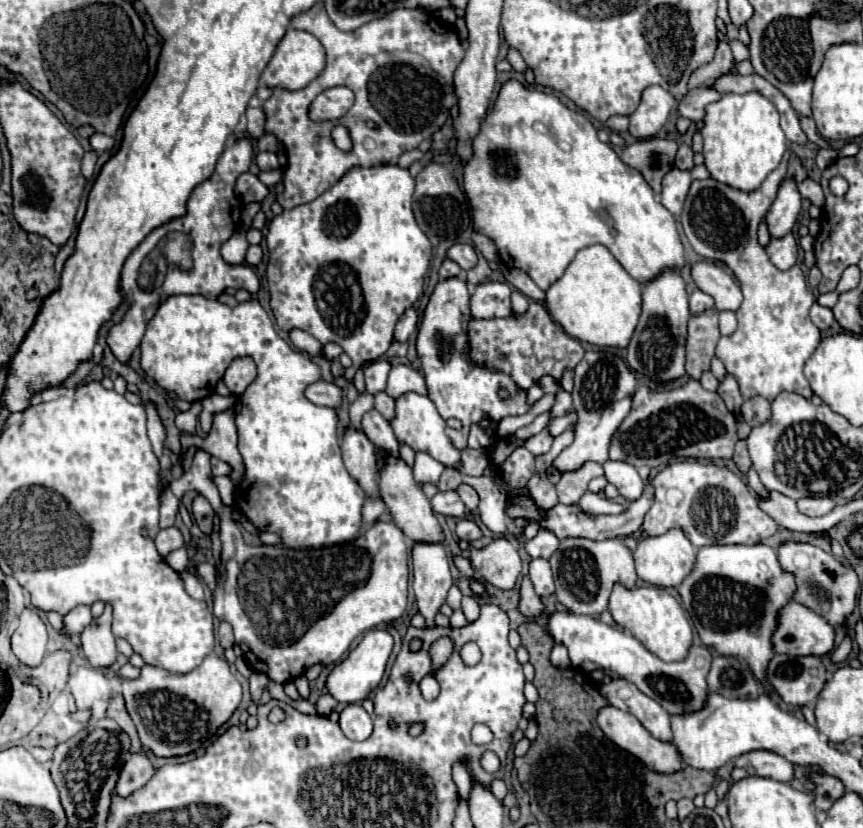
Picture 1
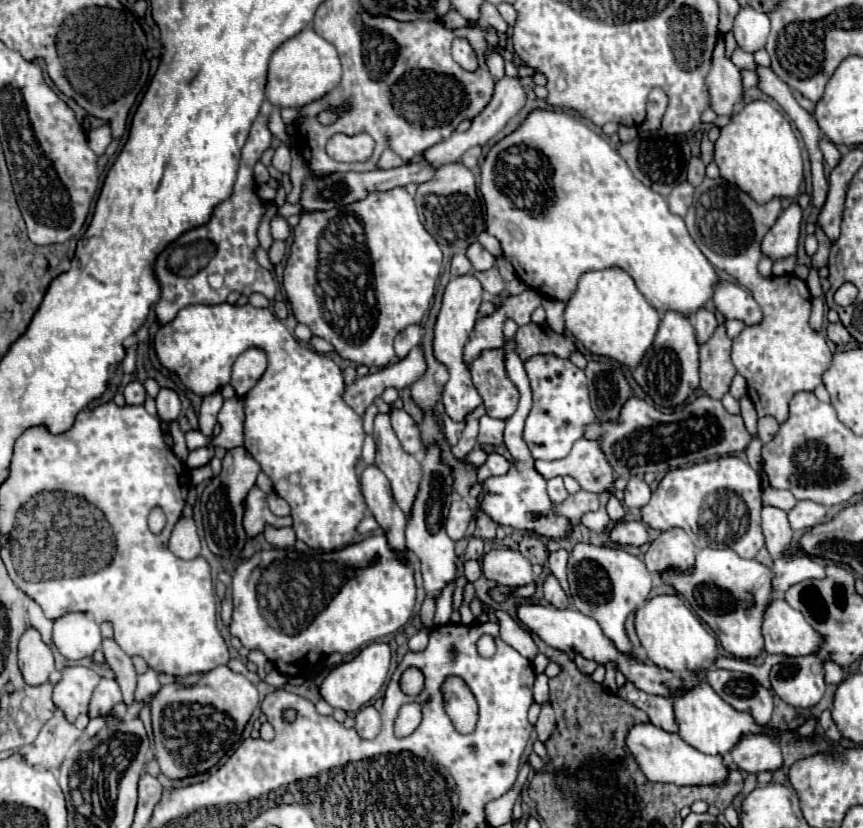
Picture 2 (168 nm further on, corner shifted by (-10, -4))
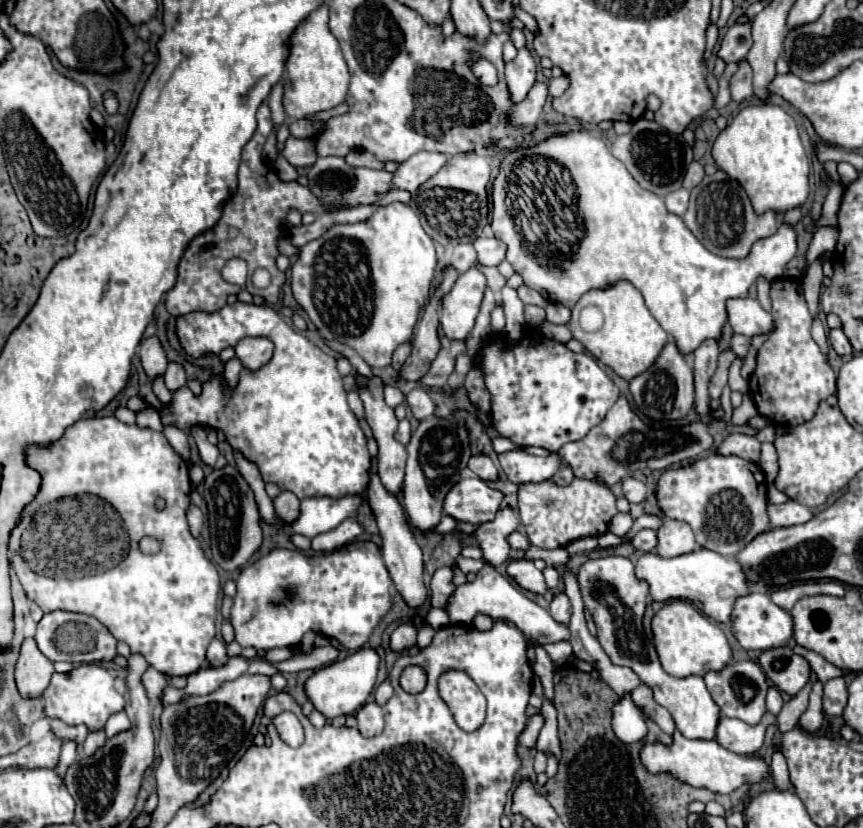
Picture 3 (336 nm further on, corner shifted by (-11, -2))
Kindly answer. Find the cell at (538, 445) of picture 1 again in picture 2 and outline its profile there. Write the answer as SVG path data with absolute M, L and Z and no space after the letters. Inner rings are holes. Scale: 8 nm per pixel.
M553 353L535 355L523 363L533 389L533 409L525 419L523 439L533 455L533 459L561 459L565 457L573 443L583 437L585 427L597 417L591 407L589 387L585 373L573 365L569 359L561 359Z

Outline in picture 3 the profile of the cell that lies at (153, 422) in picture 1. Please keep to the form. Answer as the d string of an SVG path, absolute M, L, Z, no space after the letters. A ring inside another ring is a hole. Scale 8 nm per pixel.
M170 363L166 373L164 373L164 383L168 387L170 393L176 393L178 389L182 389L186 385L186 375L184 375L184 369L176 363Z

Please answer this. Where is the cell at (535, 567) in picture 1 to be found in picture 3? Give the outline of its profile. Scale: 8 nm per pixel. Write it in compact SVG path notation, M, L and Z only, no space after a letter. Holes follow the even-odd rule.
M556 593L552 603L550 603L550 615L560 623L568 623L570 621L570 613L572 613L572 609L570 609L568 597L564 593Z

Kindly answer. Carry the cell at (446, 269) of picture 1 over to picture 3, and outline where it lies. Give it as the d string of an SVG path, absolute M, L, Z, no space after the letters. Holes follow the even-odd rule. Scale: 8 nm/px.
M470 243L454 245L450 249L450 261L448 261L458 273L466 273L472 265L476 265L476 251Z

